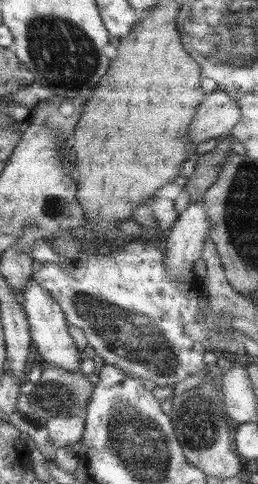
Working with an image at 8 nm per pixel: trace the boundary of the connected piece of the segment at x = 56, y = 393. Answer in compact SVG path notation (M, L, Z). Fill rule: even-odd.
M42 365L42 370L41 378L34 383L34 389L28 395L31 407L45 419L83 415L91 393L93 393L94 385L89 381L87 375L84 375L81 371L69 372L49 365Z

